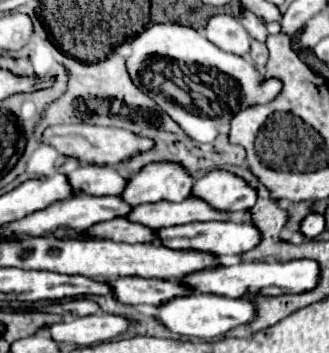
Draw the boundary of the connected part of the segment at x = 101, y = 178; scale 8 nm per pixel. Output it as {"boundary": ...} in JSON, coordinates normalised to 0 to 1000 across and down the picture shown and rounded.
{"boundary":[[[252,467],[228,479],[222,490],[204,490],[216,501],[216,524],[228,524],[228,547],[277,547],[277,552],[368,552],[392,518],[392,501],[368,496],[350,473],[307,473],[307,467]]]}

